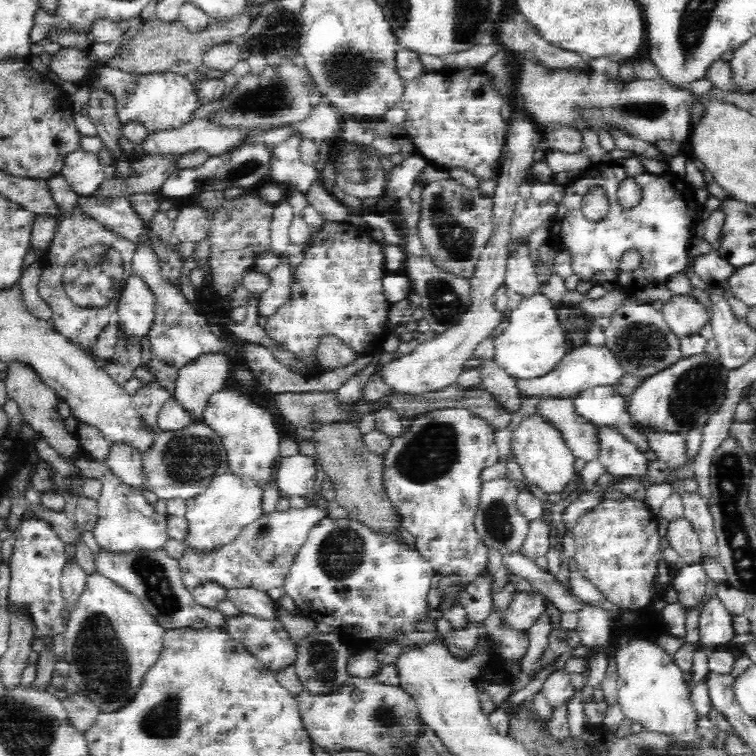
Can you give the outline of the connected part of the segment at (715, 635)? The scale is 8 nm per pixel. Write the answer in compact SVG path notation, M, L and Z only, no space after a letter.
M717 594L706 596L699 615L699 636L703 648L718 648L729 644L735 632L732 626L732 615Z

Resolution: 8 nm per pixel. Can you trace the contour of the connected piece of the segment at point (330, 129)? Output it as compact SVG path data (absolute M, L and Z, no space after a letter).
M325 102L318 106L318 110L306 118L304 122L296 123L298 129L304 133L304 139L310 137L318 142L321 138L328 136L334 138L338 131L340 117L328 107Z

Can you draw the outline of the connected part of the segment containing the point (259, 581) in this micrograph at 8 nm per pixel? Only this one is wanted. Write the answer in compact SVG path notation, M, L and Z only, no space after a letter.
M313 505L290 507L286 511L275 510L245 526L232 542L220 548L195 550L188 547L179 559L182 579L190 590L204 581L216 581L229 589L246 587L268 591L272 587L282 587L300 547L308 538L309 530L328 516L330 508Z

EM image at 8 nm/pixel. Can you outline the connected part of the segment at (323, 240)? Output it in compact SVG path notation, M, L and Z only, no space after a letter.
M322 220L322 224L309 225L309 237L304 243L304 257L290 270L290 292L288 298L268 316L264 327L271 338L286 346L295 354L302 356L312 365L316 364L312 348L316 340L324 334L334 334L343 344L350 346L359 355L368 355L382 351L387 340L384 333L384 322L388 318L390 304L382 295L382 278L386 275L382 262L380 245L367 234L363 227L350 224L348 221Z

